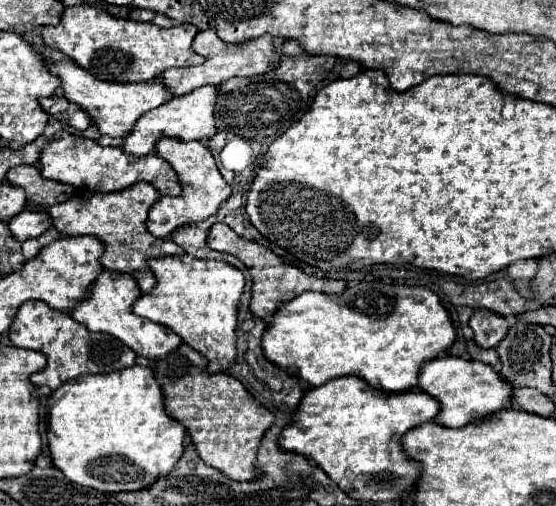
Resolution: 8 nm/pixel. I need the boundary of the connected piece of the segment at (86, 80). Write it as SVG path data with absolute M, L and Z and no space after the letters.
M40 54L40 60L48 68L48 72L52 72L54 76L60 78L64 98L78 104L92 118L92 122L98 126L100 134L106 134L112 138L124 138L142 114L146 114L152 108L158 108L160 104L164 104L168 100L168 90L164 88L164 84L160 80L138 82L138 84L136 82L132 82L132 84L104 82L104 80L94 78L86 70L80 70L80 66L76 66L72 60L54 62L52 58L42 56L42 54Z

